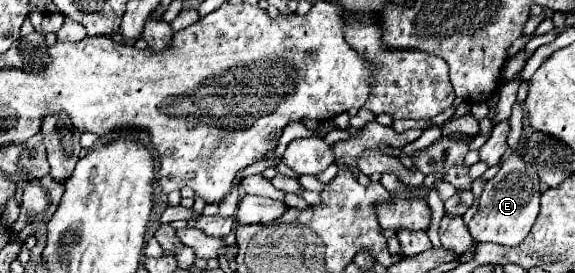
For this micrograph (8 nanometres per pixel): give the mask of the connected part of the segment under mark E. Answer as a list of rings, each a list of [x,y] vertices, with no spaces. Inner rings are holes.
[[[516,102],[512,116],[508,120],[508,124],[510,124],[508,146],[512,148],[512,154],[502,164],[498,174],[490,182],[484,184],[480,204],[478,204],[478,212],[468,222],[468,230],[476,242],[494,242],[494,244],[502,244],[502,246],[518,246],[530,234],[530,230],[534,226],[534,216],[538,216],[538,212],[540,212],[538,174],[514,150],[514,148],[518,148],[518,140],[522,136],[522,120],[524,120],[524,110]]]

